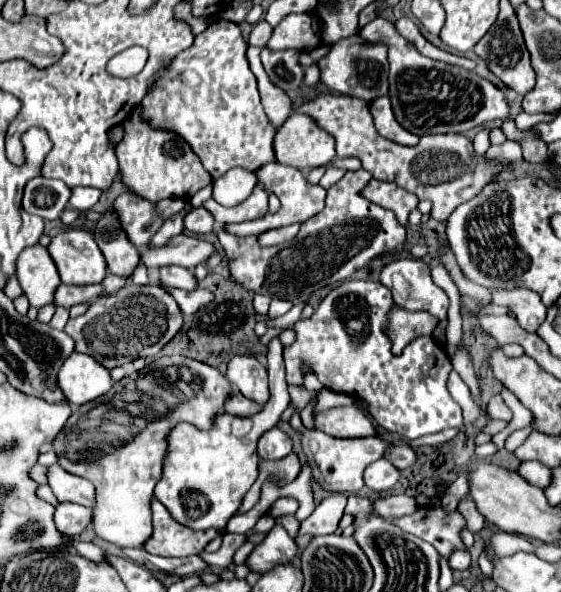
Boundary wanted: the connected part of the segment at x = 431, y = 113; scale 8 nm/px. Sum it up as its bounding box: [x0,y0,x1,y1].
[361,18,509,136]

